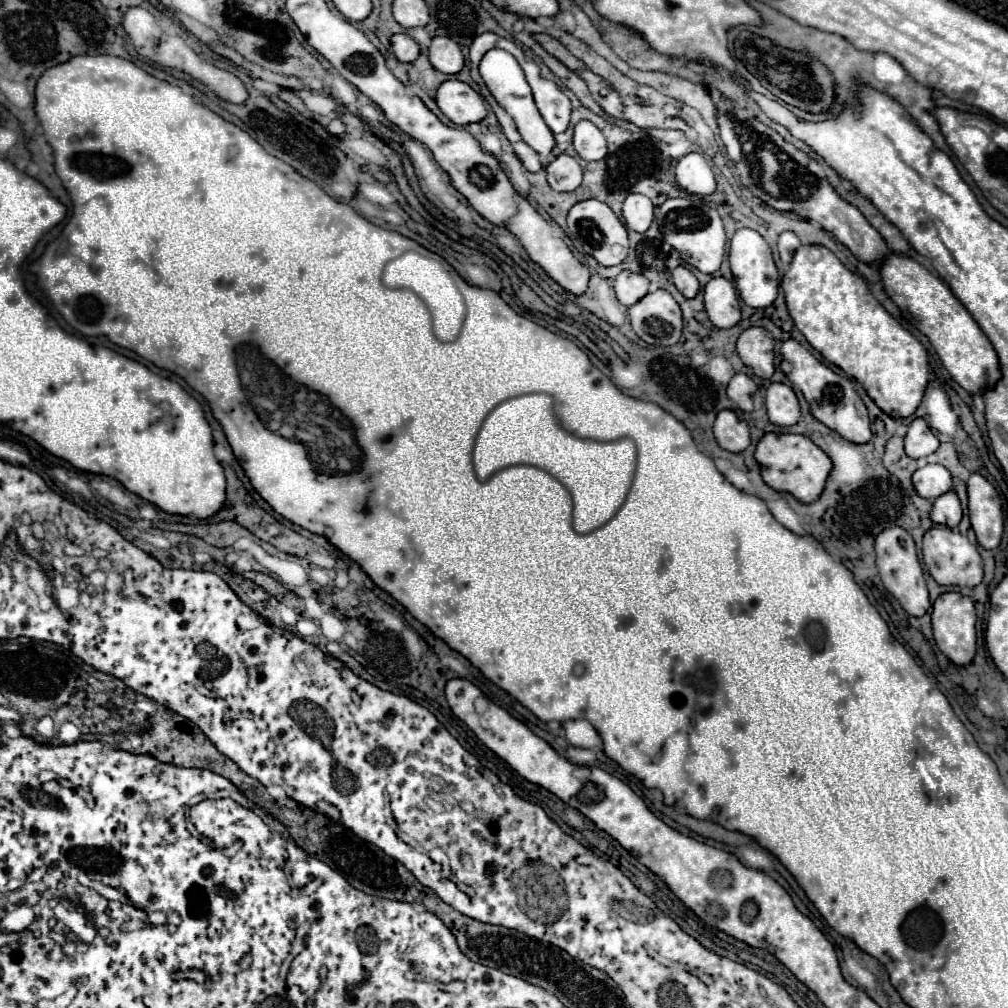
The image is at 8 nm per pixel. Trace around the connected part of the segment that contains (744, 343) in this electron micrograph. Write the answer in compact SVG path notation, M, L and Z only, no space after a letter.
M761 327L745 329L737 339L737 353L741 361L753 369L761 379L771 379L773 367L773 339L765 337Z

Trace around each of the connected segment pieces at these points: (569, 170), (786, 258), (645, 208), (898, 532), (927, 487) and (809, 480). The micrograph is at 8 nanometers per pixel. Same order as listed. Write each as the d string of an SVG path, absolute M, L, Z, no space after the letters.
M559 155L547 167L547 181L555 191L575 191L581 185L581 165L571 155Z
M783 231L783 233L779 235L779 241L777 241L781 261L783 261L783 263L791 263L793 253L795 253L795 249L797 249L799 245L801 245L801 241L797 239L797 235L795 235L793 231Z
M631 193L625 201L623 201L623 219L627 229L633 229L637 233L645 233L653 221L653 203L643 197L643 195L635 195Z
M901 527L885 529L883 533L879 533L875 541L875 553L877 553L877 567L879 567L881 581L885 579L883 581L885 589L901 603L907 615L923 617L931 609L931 601L929 601L929 591L925 585L925 577L923 577L923 569L915 551L913 537Z
M925 465L913 473L913 485L923 499L935 499L951 489L951 473L943 465Z
M767 433L757 445L755 459L761 465L763 481L775 489L791 493L799 503L813 503L823 493L825 481L833 469L833 461L805 435L793 435L793 433Z

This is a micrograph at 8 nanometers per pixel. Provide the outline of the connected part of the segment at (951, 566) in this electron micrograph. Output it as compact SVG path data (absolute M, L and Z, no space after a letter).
M931 527L923 537L923 563L929 571L929 575L939 585L961 585L961 587L975 587L983 579L983 567L981 567L981 555L977 547L963 537L959 531L953 531L949 527Z

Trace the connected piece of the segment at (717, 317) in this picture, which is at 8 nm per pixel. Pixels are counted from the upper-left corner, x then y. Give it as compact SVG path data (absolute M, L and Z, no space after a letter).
M713 277L705 285L705 309L711 323L719 329L731 329L741 319L741 303L735 287L723 277Z

